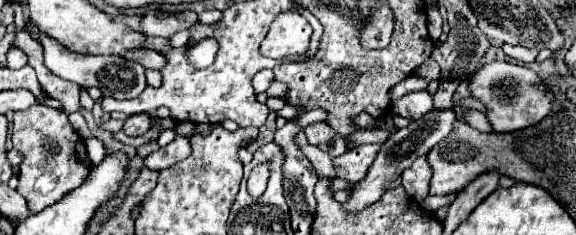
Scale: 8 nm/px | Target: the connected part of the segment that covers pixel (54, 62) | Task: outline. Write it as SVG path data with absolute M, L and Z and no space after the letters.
M28 22L28 28L30 28L30 32L38 34L38 38L40 38L40 44L44 48L44 64L48 66L48 70L54 72L56 76L64 78L64 80L76 82L82 88L90 88L90 86L104 88L102 96L110 96L110 98L116 98L116 100L136 98L148 86L146 84L146 76L144 76L146 70L134 60L114 58L114 56L82 56L82 54L74 54L74 52L66 50L60 42L56 42L52 36L44 34L36 24Z

